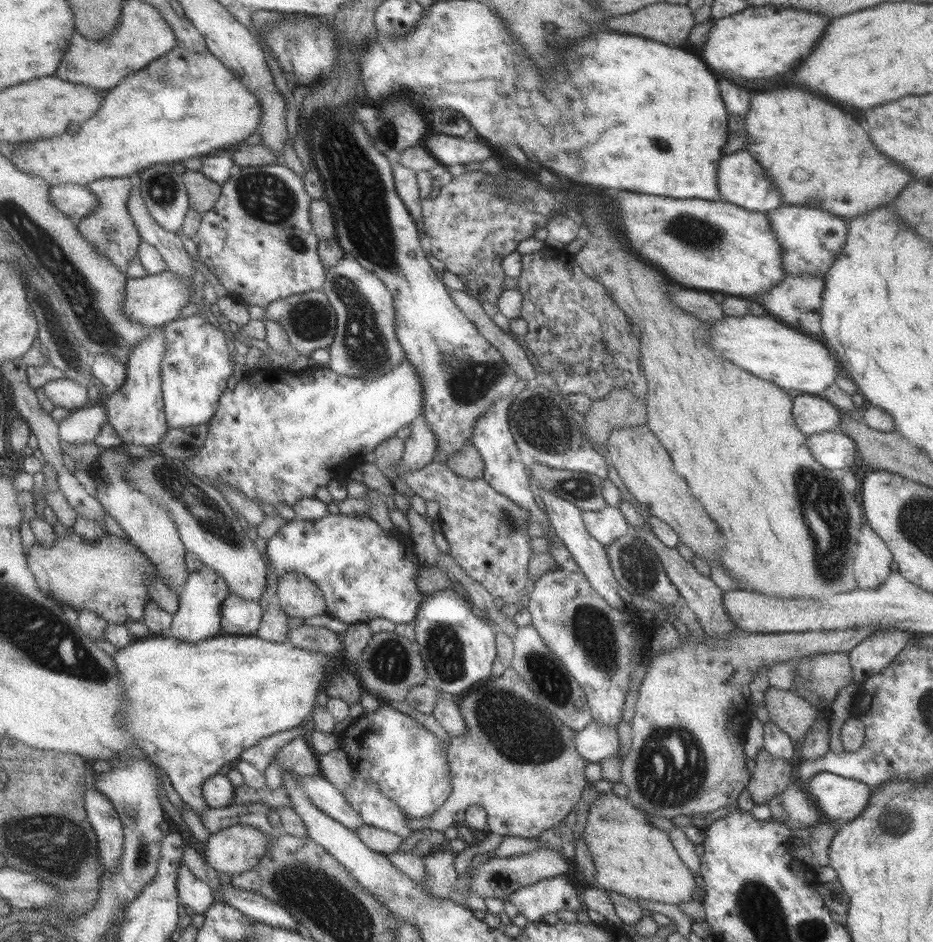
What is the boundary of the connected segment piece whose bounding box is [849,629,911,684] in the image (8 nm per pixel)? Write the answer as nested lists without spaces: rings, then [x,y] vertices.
[[[892,629],[876,631],[857,644],[849,657],[852,663],[852,682],[863,684],[867,678],[880,674],[892,664],[908,644],[909,631]]]

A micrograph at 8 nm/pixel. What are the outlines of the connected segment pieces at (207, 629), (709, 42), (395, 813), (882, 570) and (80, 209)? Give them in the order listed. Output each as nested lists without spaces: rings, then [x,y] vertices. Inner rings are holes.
[[[203,564],[199,571],[190,572],[179,593],[180,602],[178,610],[173,614],[171,636],[187,643],[197,643],[223,634],[221,604],[230,592],[227,582],[213,568]]]
[[[748,6],[730,16],[715,19],[700,56],[718,78],[772,78],[794,70],[812,52],[812,44],[818,44],[828,22],[830,20],[822,16],[802,10],[780,10],[778,6]]]
[[[353,770],[353,784],[343,792],[365,824],[393,832],[403,840],[415,833],[406,825],[408,817],[400,808],[385,798],[375,784],[368,784],[357,770]]]
[[[863,521],[858,535],[854,574],[858,589],[876,588],[892,572],[893,554],[880,536]]]
[[[57,184],[50,190],[50,202],[70,218],[82,218],[99,206],[98,197],[81,184]]]

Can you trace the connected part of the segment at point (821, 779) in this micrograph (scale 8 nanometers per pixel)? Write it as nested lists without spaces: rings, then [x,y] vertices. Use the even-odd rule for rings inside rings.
[[[832,771],[816,773],[805,786],[807,793],[816,801],[817,808],[828,820],[851,821],[864,810],[871,795],[871,788],[864,781],[838,776]]]

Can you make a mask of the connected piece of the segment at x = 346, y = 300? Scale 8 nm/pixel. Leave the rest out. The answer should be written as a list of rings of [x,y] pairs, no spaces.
[[[342,257],[326,274],[322,290],[337,315],[335,337],[327,348],[331,358],[327,367],[340,376],[364,380],[374,380],[396,368],[405,352],[397,339],[395,304],[388,287],[356,259]]]

